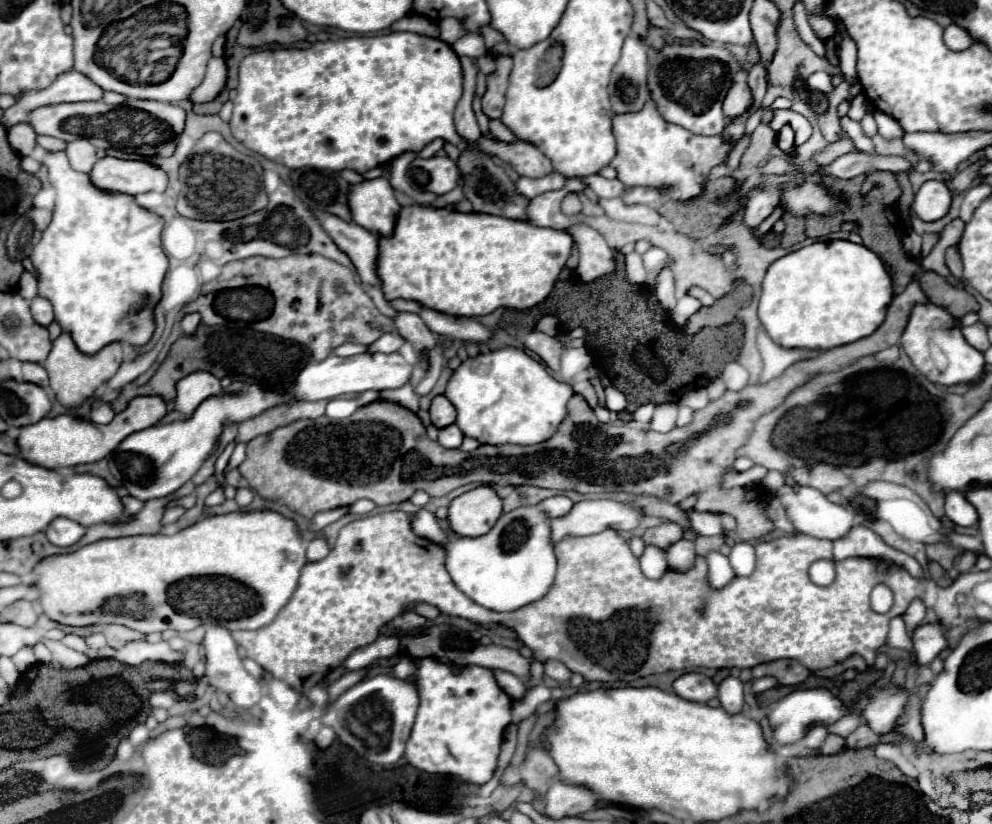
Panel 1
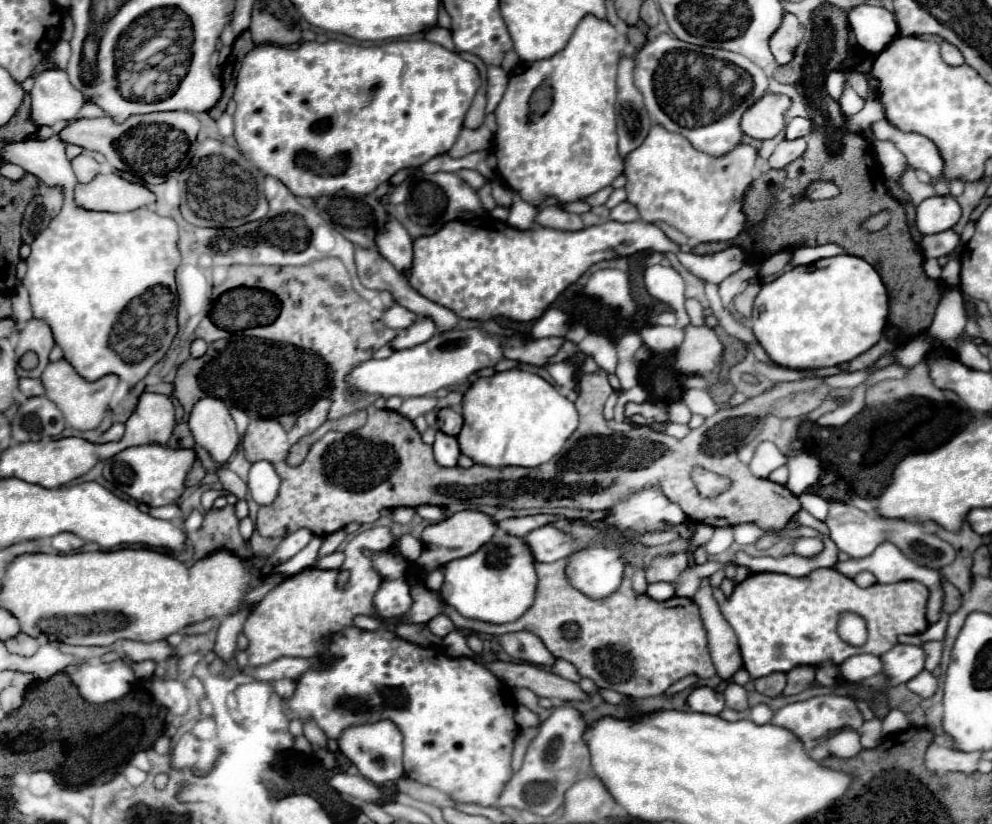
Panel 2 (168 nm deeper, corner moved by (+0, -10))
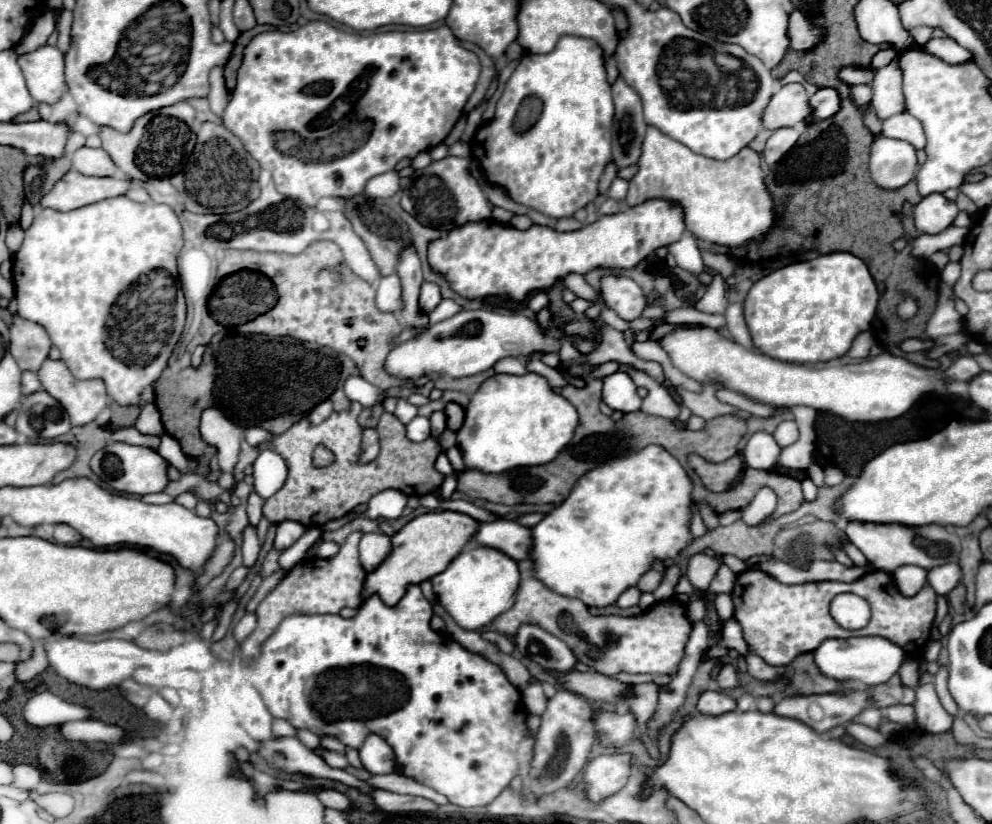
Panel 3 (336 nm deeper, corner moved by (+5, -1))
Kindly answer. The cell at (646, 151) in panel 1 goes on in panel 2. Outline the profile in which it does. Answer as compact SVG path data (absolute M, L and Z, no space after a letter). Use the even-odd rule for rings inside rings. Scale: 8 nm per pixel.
M652 126L644 144L630 152L624 162L624 176L628 178L628 202L636 206L638 216L644 222L666 222L696 242L732 242L748 224L748 218L742 212L742 204L746 190L754 182L756 156L758 154L752 146L740 144L730 154L714 158L694 150L684 136L668 132L662 126Z

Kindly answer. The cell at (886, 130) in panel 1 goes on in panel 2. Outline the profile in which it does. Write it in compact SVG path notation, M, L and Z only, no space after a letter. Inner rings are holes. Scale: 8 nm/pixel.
M876 140L874 142L874 152L876 152L878 164L880 164L882 174L886 176L886 180L898 182L902 178L902 174L908 170L906 156L892 142Z

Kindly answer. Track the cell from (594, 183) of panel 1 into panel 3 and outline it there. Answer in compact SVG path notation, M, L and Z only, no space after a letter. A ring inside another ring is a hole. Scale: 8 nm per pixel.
M617 177L617 179L611 183L611 187L609 187L609 191L607 191L607 197L613 197L613 199L617 199L617 201L623 201L625 195L627 195L627 181Z

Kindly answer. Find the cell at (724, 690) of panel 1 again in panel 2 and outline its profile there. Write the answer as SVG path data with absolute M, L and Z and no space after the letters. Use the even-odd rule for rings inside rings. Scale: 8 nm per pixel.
M736 682L728 684L728 688L724 690L724 698L726 698L726 706L728 708L732 708L732 710L748 710L746 690Z

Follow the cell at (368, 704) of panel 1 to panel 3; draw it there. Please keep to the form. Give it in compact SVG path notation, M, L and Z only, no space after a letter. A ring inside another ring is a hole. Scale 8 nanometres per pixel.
M375 733L367 735L367 739L363 741L359 749L359 759L371 775L383 775L395 771L395 753L391 751L389 743Z

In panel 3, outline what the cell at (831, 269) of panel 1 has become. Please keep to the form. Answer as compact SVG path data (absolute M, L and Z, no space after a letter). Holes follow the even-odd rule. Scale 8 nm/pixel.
M825 253L761 277L743 303L757 351L787 363L823 363L843 357L855 337L871 327L879 291L867 265L853 253Z

